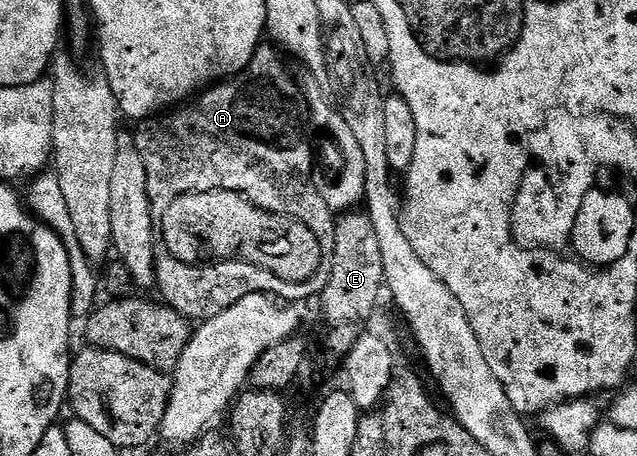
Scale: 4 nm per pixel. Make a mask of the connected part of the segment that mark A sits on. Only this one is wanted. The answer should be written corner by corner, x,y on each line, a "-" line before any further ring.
260,45
250,64
234,78
226,79
202,91
198,97
180,105
174,112
140,121
139,130
134,131
135,147
141,152
141,158
145,163
149,192
152,196
167,194
166,196
171,198
180,198
186,194
214,190
237,192
271,214
292,218
305,224
321,244
322,263
309,280
289,282
268,269
239,259
198,264
177,260
166,252
160,253
155,260
155,286
163,293
162,301
195,324
202,324
213,316
221,316
225,308
233,308
237,301
243,300
249,294
269,294
287,304
301,304
303,300
313,296
320,297
329,284
330,273
333,272
337,218
335,212
325,203
322,189
315,184
313,178
313,148
311,138
307,135
309,106
305,101
304,91
299,91
290,68
283,63
284,55
274,45
267,45

